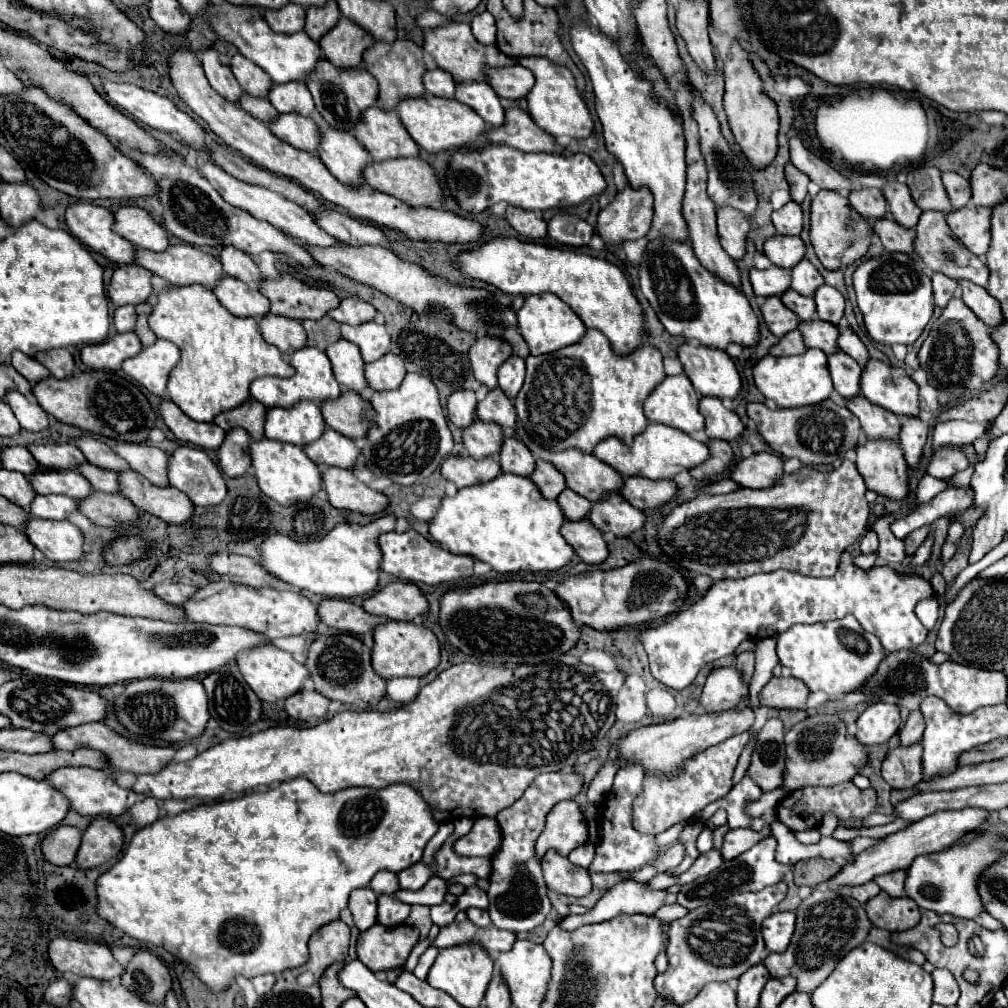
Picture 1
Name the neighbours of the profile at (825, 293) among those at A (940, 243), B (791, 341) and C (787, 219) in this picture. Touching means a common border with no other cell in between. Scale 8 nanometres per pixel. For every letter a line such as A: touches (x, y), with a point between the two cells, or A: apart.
A: apart
B: apart
C: apart

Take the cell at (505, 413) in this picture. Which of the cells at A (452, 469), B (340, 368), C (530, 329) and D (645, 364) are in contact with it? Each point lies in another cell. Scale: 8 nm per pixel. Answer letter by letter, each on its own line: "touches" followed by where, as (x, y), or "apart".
A: apart
B: apart
C: apart
D: touches (516, 414)

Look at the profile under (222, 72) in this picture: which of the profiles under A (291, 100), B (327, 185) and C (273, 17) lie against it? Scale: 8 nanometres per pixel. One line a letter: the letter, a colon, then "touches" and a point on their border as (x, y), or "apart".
A: apart
B: touches (212, 87)
C: apart

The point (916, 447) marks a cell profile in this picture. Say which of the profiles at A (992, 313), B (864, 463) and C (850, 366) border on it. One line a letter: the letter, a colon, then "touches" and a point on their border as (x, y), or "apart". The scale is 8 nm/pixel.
A: apart
B: touches (903, 454)
C: apart

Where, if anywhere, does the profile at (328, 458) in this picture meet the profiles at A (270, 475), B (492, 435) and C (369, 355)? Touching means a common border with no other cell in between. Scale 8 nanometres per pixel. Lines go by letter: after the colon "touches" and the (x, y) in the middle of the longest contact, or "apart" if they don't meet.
A: touches (312, 459)
B: apart
C: apart

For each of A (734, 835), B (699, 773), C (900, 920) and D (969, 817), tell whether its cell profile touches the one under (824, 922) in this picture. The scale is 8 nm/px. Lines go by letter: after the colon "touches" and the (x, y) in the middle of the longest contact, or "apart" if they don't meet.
A: apart
B: apart
C: touches (866, 914)
D: touches (829, 888)

